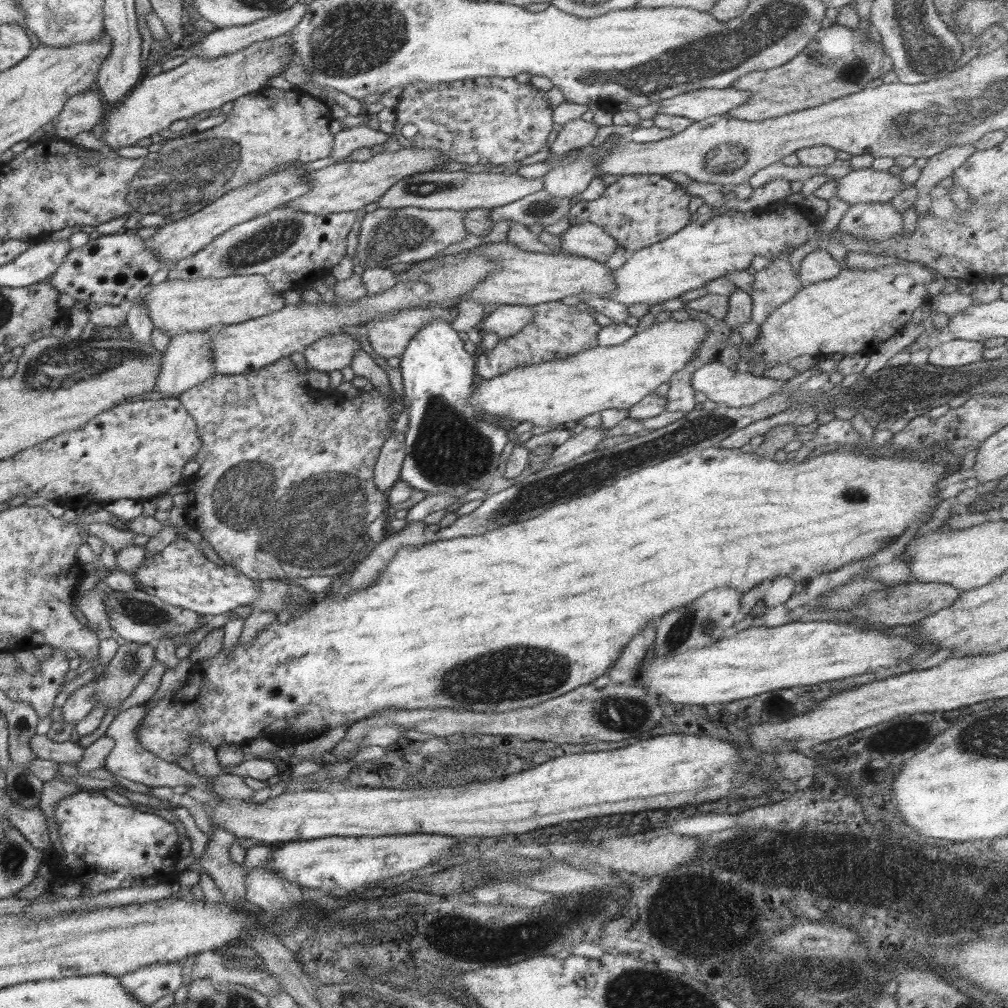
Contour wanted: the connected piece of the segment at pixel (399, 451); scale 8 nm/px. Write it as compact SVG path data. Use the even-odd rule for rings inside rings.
M393 424L389 430L389 437L382 445L379 458L374 470L374 484L383 493L394 486L402 472L402 464L406 458L404 450L404 433L394 433Z

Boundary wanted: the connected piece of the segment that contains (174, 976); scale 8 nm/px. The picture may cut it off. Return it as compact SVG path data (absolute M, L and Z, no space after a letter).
M157 963L116 976L141 1003L150 1006L162 996L174 993L181 985L181 963Z

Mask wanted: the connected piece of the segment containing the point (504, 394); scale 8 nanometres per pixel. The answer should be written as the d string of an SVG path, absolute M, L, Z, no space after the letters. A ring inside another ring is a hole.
M698 320L686 322L655 322L650 328L636 332L626 343L618 346L597 346L588 351L558 359L531 365L530 367L514 368L491 380L480 379L474 384L472 397L468 406L482 415L503 417L514 424L532 422L534 426L572 426L588 414L601 412L604 409L630 409L646 396L653 394L662 384L668 383L676 372L680 372L690 363L694 353L708 340L709 328Z

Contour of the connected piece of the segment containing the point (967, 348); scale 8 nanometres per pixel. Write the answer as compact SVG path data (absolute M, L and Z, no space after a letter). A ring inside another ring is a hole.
M952 339L930 350L928 364L942 368L967 366L982 360L984 350L982 341Z

